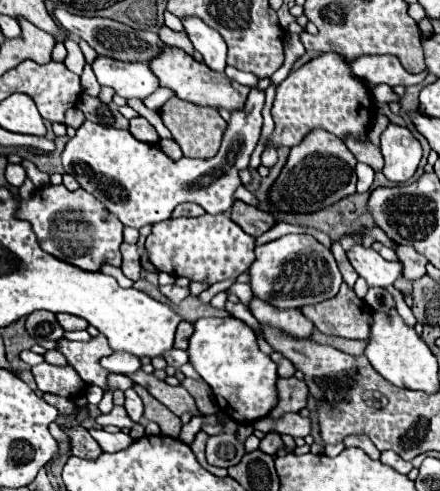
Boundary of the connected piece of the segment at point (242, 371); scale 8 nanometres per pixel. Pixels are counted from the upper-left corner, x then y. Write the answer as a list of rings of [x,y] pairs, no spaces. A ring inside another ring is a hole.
[[[207,317],[195,323],[189,339],[189,363],[213,389],[215,401],[221,411],[229,413],[241,423],[251,423],[265,417],[277,403],[275,381],[277,365],[265,355],[255,339],[253,329],[235,317]]]

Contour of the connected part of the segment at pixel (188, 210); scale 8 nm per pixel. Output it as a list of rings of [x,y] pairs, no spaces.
[[[181,203],[181,205],[177,205],[175,207],[175,211],[173,211],[173,217],[197,217],[197,215],[203,215],[205,213],[205,209],[201,209],[199,205],[195,205],[195,203]]]

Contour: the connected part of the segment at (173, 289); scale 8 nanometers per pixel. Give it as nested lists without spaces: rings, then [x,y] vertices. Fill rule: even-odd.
[[[161,285],[159,291],[161,291],[169,301],[173,301],[175,305],[179,305],[179,303],[189,295],[189,289],[183,289],[183,287],[177,287],[177,285]]]

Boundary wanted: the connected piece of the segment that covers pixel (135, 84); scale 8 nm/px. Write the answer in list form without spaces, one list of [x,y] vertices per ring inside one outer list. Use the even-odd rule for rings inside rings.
[[[99,55],[91,67],[101,85],[113,87],[125,99],[145,99],[159,89],[159,81],[147,63],[125,63]]]

